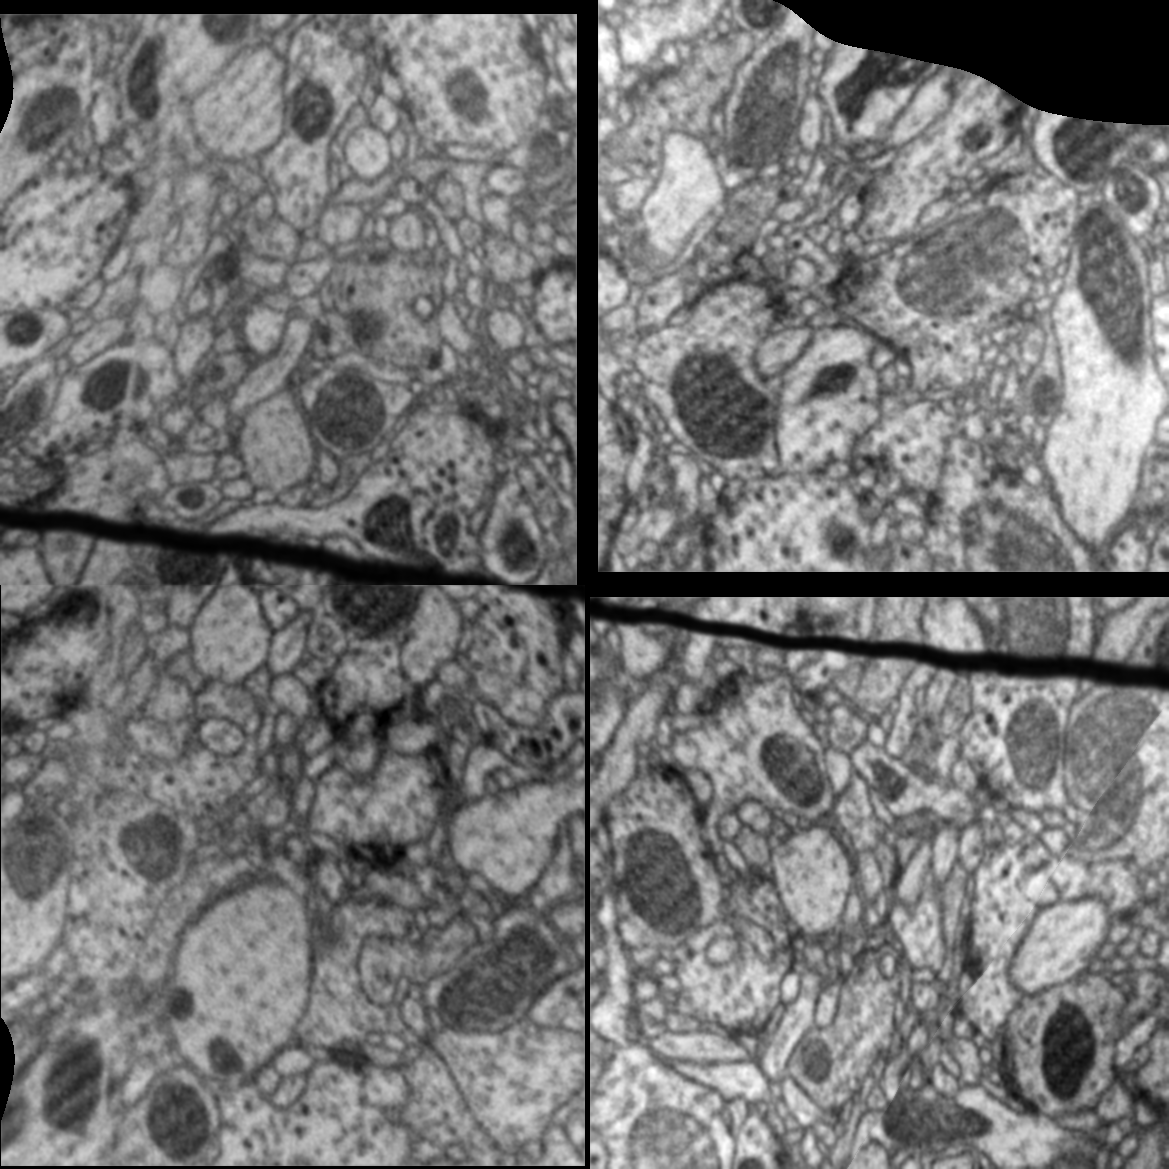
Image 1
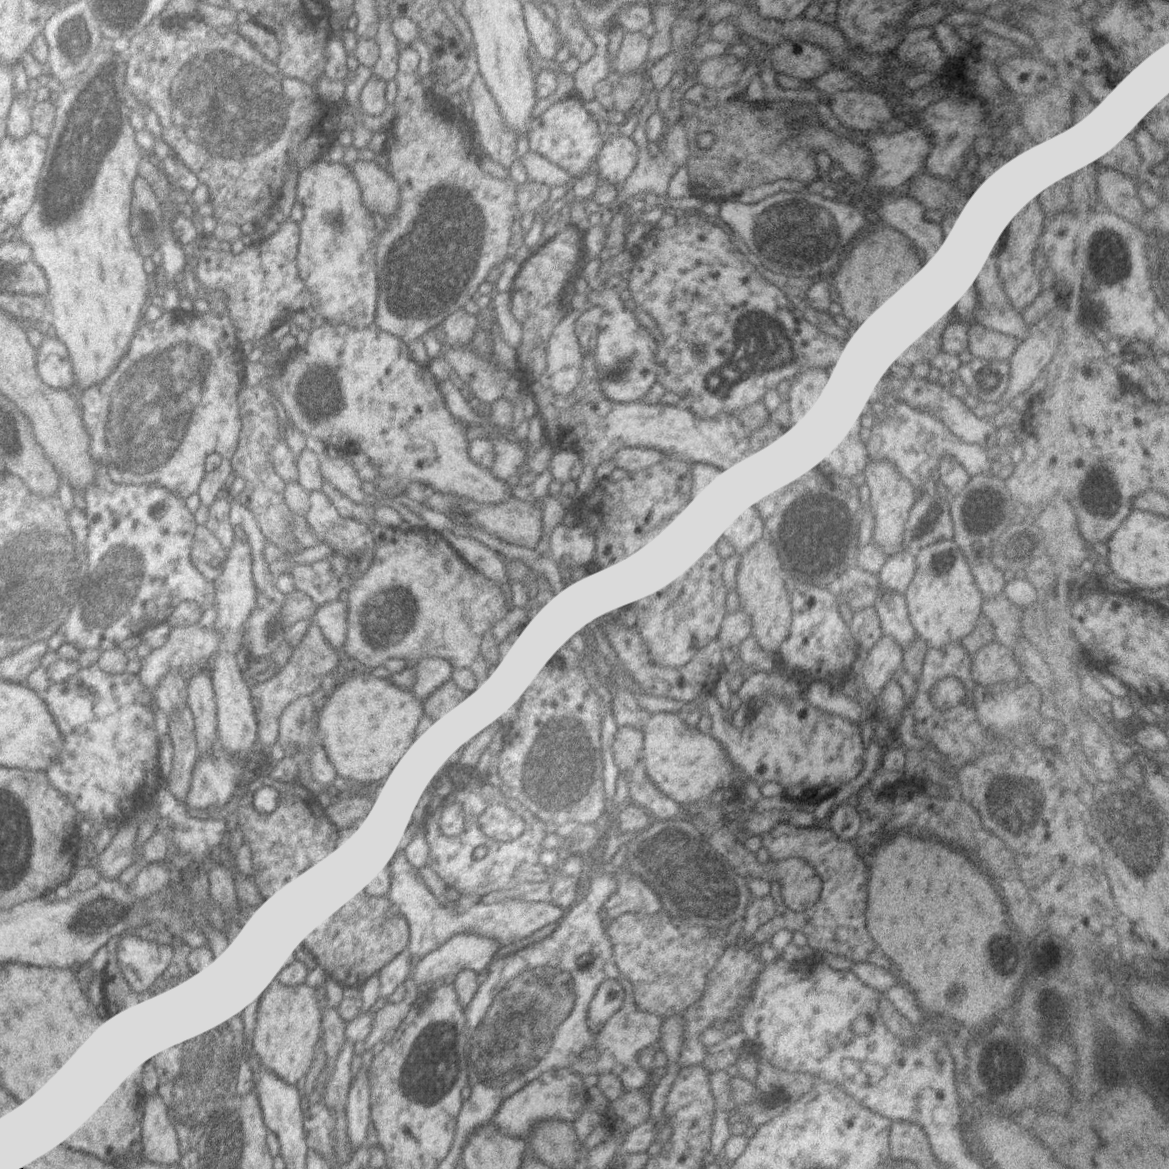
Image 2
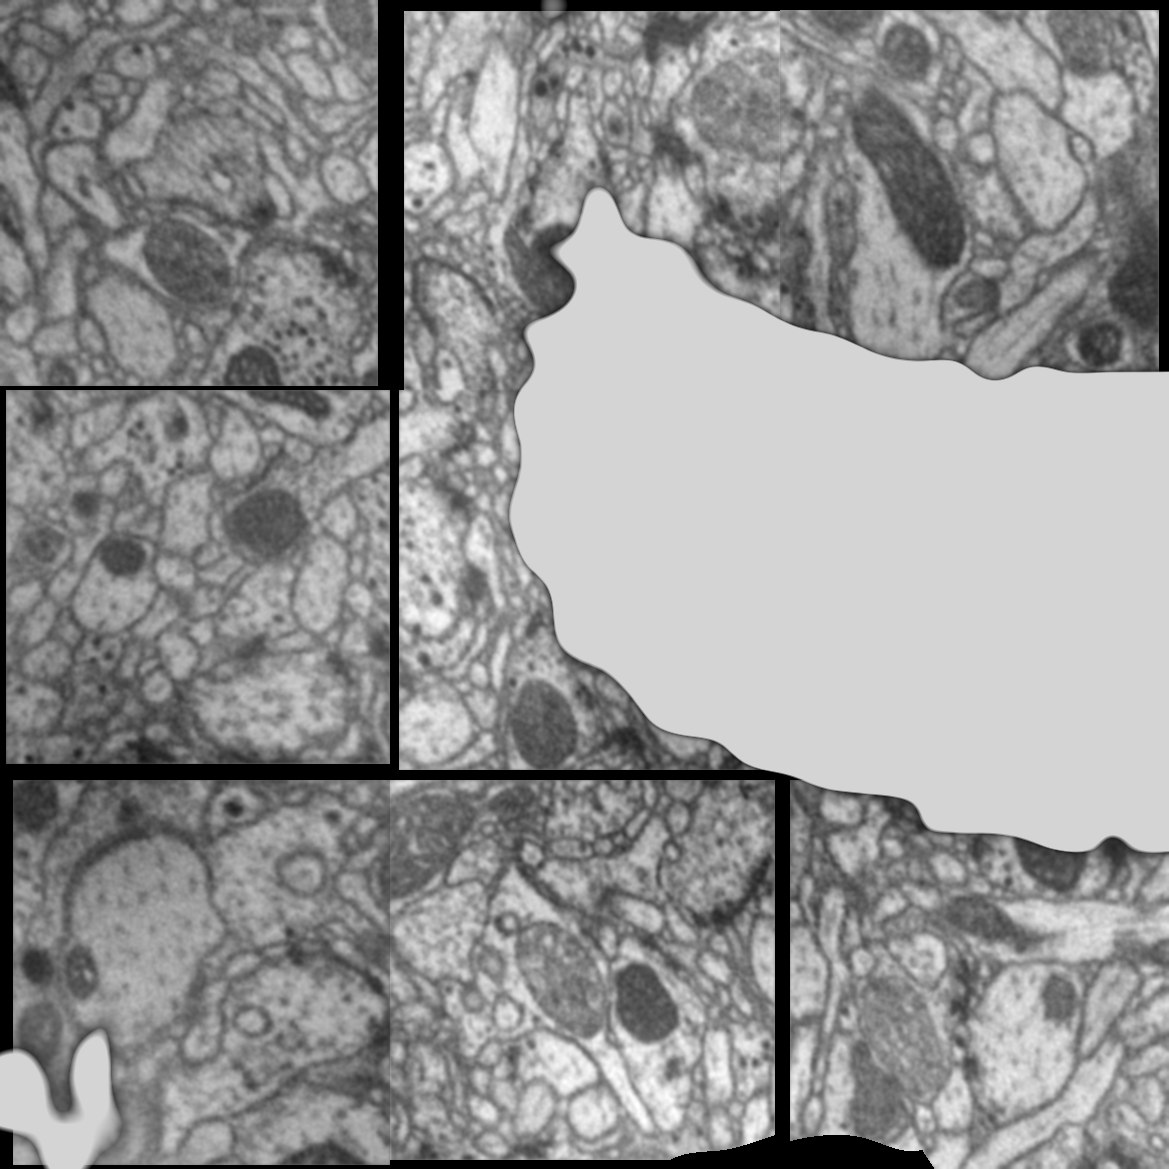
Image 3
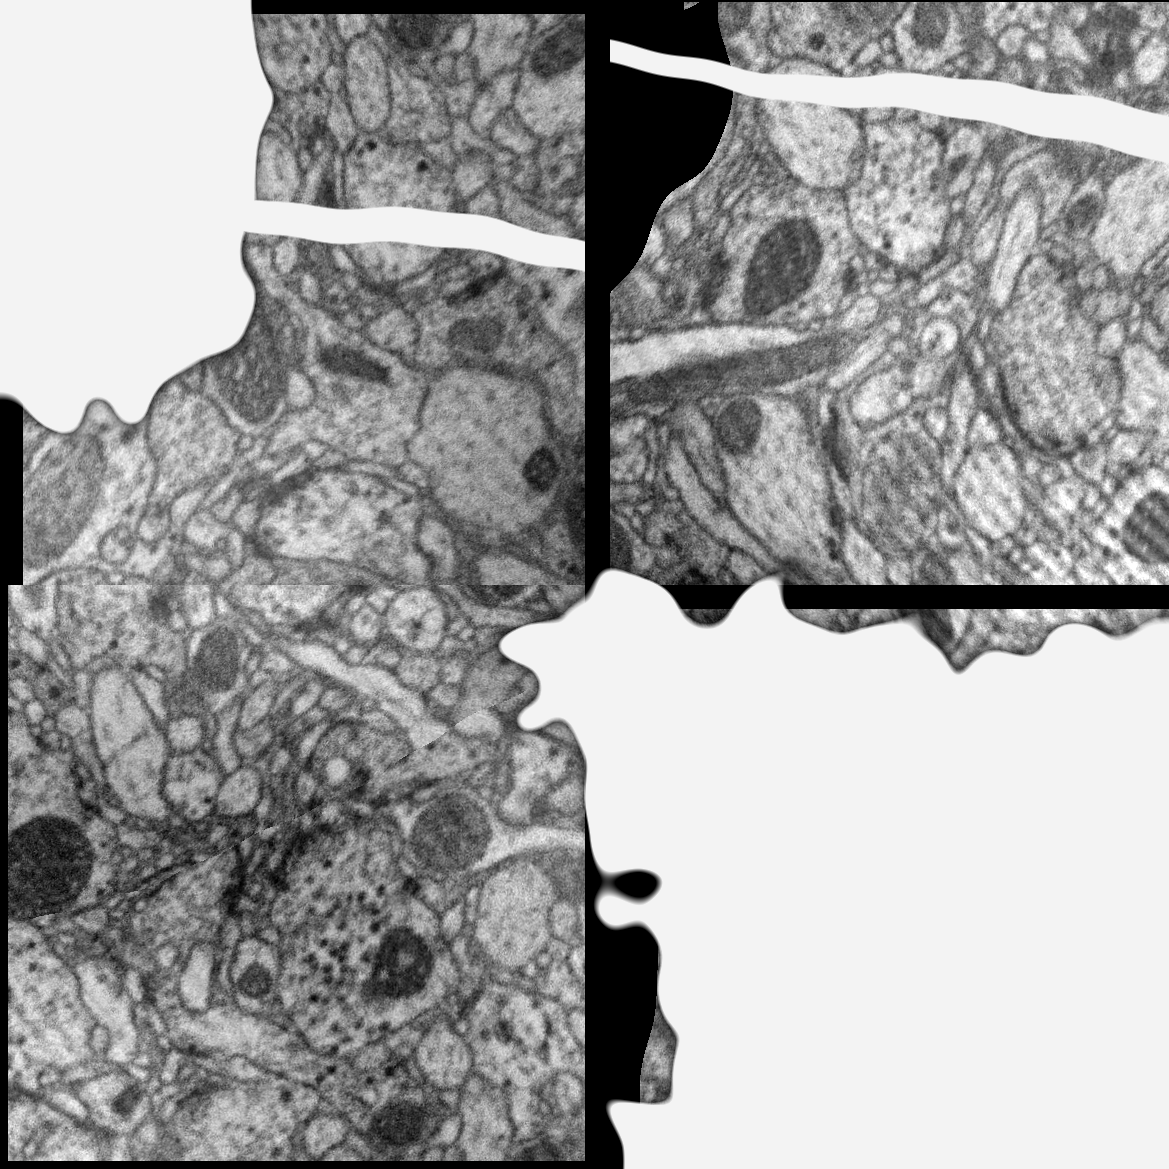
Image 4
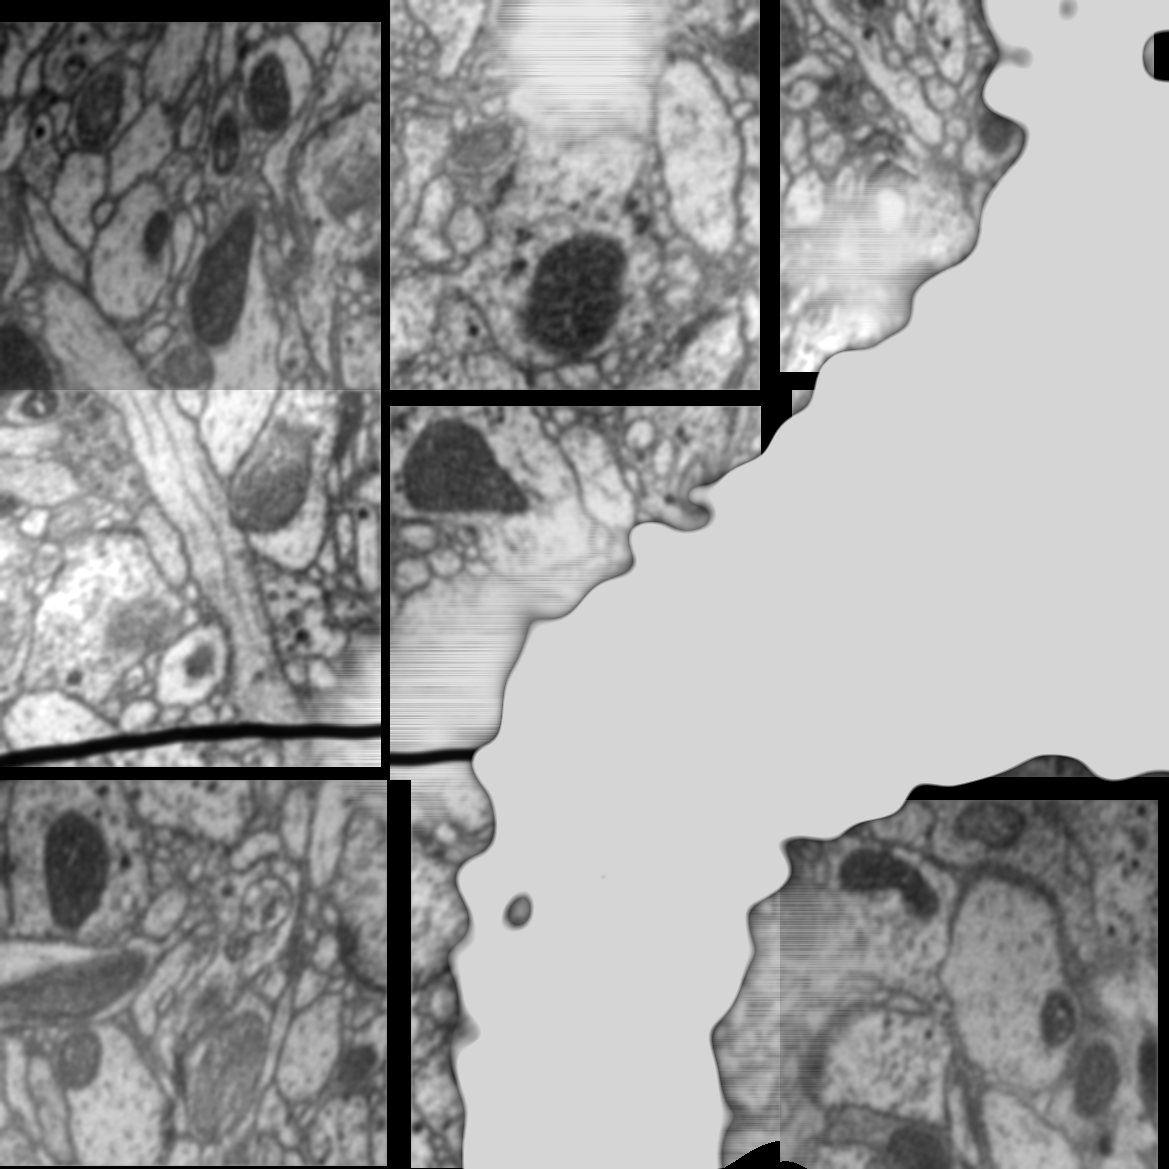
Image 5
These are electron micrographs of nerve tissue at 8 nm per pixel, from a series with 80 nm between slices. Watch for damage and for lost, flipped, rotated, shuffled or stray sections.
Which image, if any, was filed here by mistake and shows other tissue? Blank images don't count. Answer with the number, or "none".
none

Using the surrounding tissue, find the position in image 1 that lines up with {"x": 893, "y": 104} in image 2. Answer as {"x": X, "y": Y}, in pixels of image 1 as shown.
{"x": 276, "y": 276}

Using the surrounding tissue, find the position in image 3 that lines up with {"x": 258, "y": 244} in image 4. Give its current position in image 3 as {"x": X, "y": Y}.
{"x": 434, "y": 760}

